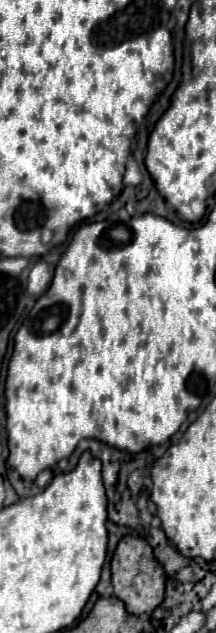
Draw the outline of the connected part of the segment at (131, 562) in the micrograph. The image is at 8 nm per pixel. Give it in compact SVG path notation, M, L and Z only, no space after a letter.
M125 535L111 561L111 581L115 595L125 603L131 615L151 615L165 597L165 571L153 557L151 545L143 537Z

